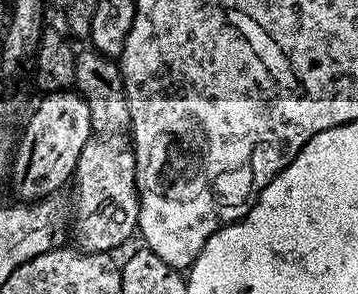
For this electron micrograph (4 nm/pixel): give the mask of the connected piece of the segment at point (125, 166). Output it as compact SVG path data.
M89 139L86 147L82 147L82 155L78 155L78 163L76 164L76 172L74 174L74 183L76 186L72 189L72 205L70 201L70 237L74 240L75 248L85 253L107 253L116 251L119 245L124 245L131 239L132 233L137 232L140 223L140 200L136 195L136 155L132 152L132 146L124 139Z

